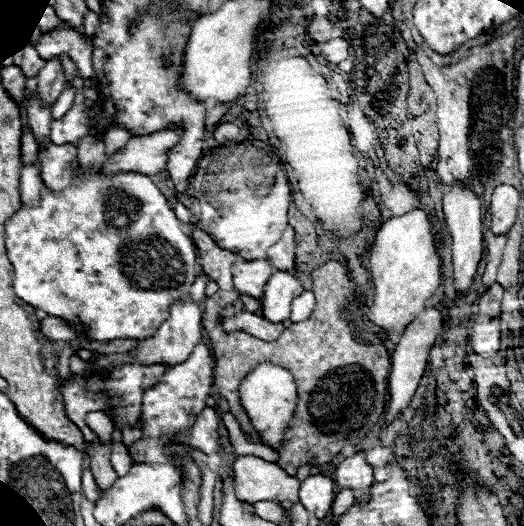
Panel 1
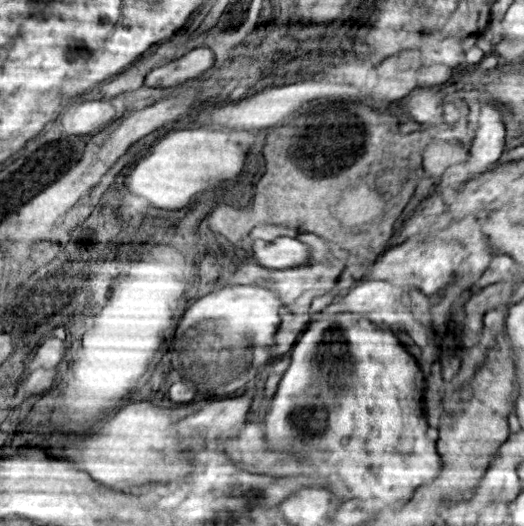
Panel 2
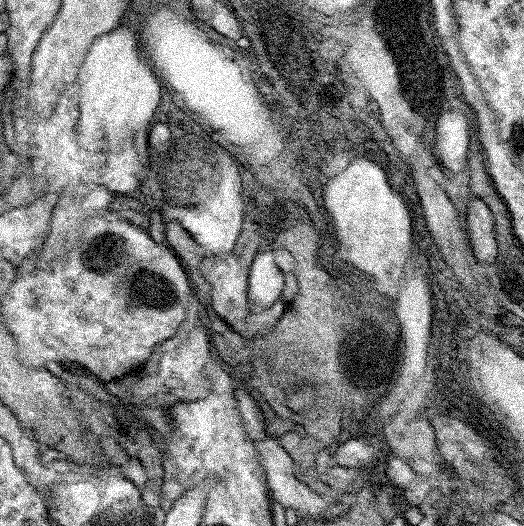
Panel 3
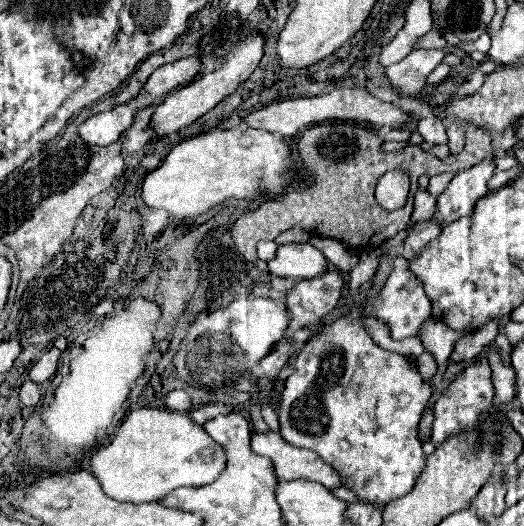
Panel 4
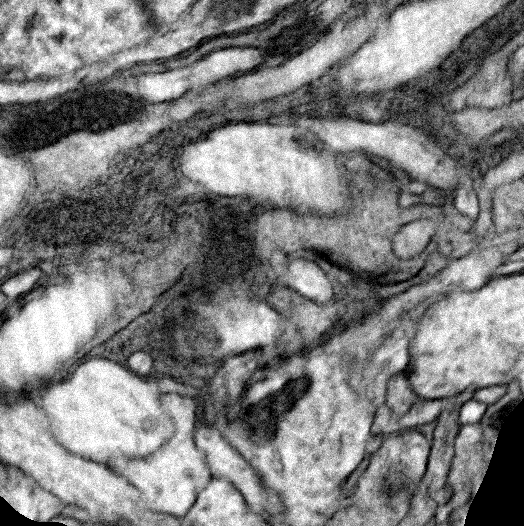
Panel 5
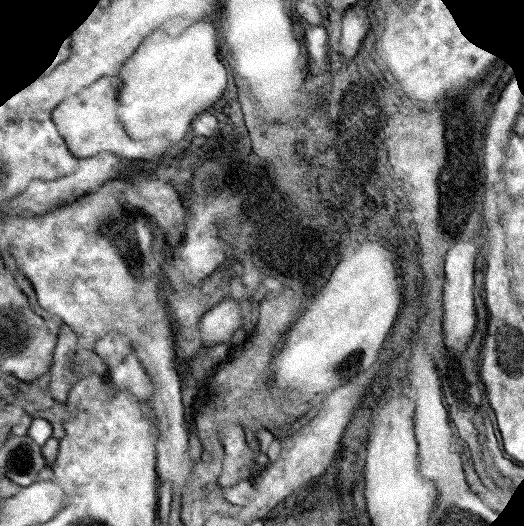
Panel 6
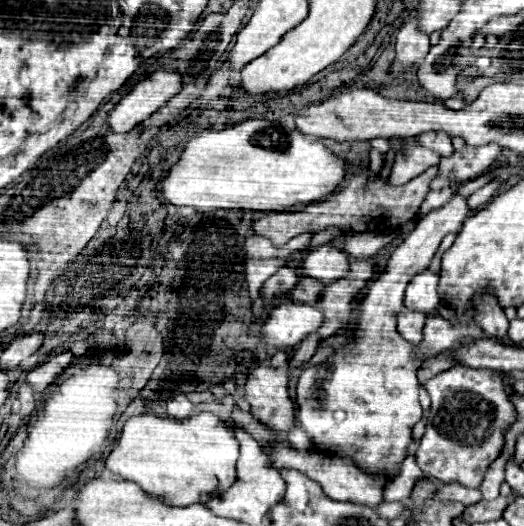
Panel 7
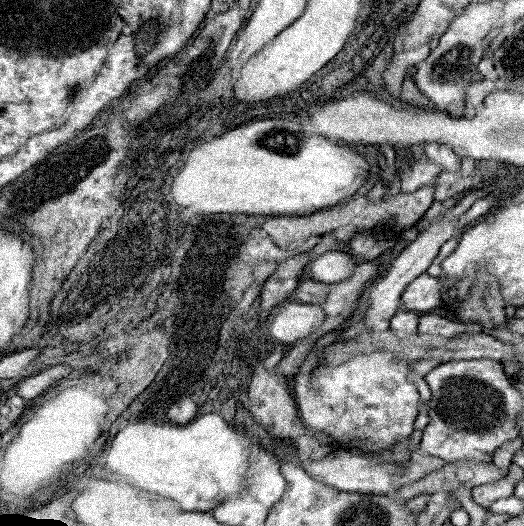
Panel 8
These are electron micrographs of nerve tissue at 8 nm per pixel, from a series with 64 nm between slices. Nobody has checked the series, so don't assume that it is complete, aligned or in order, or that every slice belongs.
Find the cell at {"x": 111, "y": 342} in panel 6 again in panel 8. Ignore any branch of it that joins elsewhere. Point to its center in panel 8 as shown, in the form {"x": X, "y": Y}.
{"x": 405, "y": 321}

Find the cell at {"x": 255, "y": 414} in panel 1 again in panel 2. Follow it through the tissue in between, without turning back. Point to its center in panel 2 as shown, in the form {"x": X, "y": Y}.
{"x": 360, "y": 206}

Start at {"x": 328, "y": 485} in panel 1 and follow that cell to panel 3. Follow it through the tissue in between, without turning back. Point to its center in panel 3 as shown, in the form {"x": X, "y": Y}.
{"x": 353, "y": 454}

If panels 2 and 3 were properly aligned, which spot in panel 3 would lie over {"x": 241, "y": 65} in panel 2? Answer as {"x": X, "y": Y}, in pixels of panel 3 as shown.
{"x": 466, "y": 285}

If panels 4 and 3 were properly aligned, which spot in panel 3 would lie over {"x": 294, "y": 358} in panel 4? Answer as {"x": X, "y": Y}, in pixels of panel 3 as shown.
{"x": 172, "y": 254}

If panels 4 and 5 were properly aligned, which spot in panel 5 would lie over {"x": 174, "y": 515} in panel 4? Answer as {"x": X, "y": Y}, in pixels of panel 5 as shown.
{"x": 101, "y": 474}

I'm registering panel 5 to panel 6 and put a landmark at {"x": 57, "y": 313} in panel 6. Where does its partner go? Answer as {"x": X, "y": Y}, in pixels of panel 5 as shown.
{"x": 362, "y": 444}

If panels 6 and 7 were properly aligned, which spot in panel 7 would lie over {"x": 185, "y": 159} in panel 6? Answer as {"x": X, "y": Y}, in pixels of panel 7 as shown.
{"x": 218, "y": 396}

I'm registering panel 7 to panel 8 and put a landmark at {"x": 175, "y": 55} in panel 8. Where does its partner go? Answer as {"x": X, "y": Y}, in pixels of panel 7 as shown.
{"x": 173, "y": 52}

